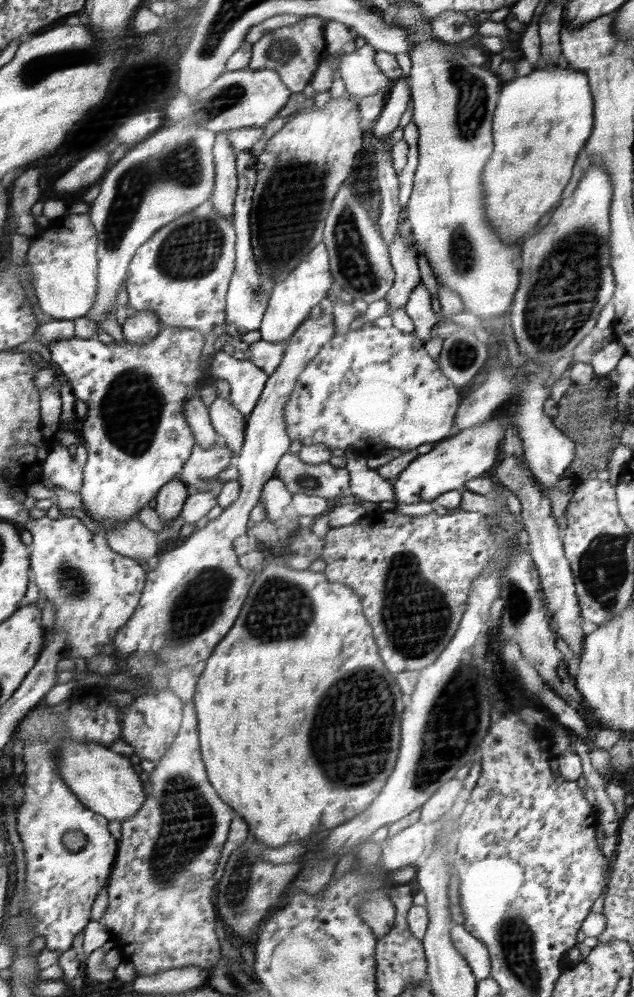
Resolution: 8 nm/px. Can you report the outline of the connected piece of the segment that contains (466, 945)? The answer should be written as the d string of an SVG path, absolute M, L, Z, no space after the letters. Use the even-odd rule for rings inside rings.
M454 925L452 930L453 946L464 955L466 962L473 970L477 981L492 976L492 957L488 948L474 935L466 931L464 925Z

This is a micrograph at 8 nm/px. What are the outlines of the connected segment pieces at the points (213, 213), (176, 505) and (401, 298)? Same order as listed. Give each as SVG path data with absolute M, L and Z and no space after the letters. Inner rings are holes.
M211 202L207 207L198 208L191 213L183 214L172 224L164 226L144 246L141 246L137 256L133 258L127 292L132 311L144 312L156 310L161 315L164 326L183 326L201 330L204 334L215 333L226 336L229 290L236 272L236 240L234 221L225 217Z
M180 474L176 479L162 489L158 496L157 512L162 516L165 528L172 526L186 508L186 504L191 498L190 488Z
M398 234L388 247L395 279L383 300L387 304L386 315L395 308L404 307L409 294L422 284L417 265L418 253L409 249L407 240Z

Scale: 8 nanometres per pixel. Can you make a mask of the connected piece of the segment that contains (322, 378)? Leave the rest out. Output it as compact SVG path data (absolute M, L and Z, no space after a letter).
M375 324L370 326L362 326L359 329L349 329L344 334L338 333L324 346L305 366L299 380L297 381L296 388L293 390L288 404L286 404L285 418L288 424L289 438L293 441L302 441L303 446L322 444L330 448L330 452L335 448L342 449L345 452L348 450L355 451L363 447L372 448L377 453L384 448L399 448L401 450L414 449L422 444L438 444L440 440L448 440L449 438L456 437L460 431L455 426L456 414L458 406L458 390L456 385L449 378L440 378L440 370L436 366L436 362L432 360L430 354L424 350L424 341L418 337L410 334L404 334L402 331L392 327L381 328Z

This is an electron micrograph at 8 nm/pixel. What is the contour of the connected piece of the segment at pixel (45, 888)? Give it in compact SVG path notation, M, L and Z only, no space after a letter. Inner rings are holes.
M57 738L31 742L24 748L24 762L26 769L24 783L26 796L18 810L15 819L16 835L25 847L27 860L27 877L25 879L27 893L24 898L24 908L38 922L37 936L48 938L48 949L68 952L80 935L84 934L86 927L92 923L92 908L102 894L102 890L109 886L117 856L121 849L120 839L110 832L110 819L98 811L92 810L81 801L81 798L70 788L61 773L61 742ZM70 830L80 830L87 837L88 844L77 852L66 848L66 834Z

